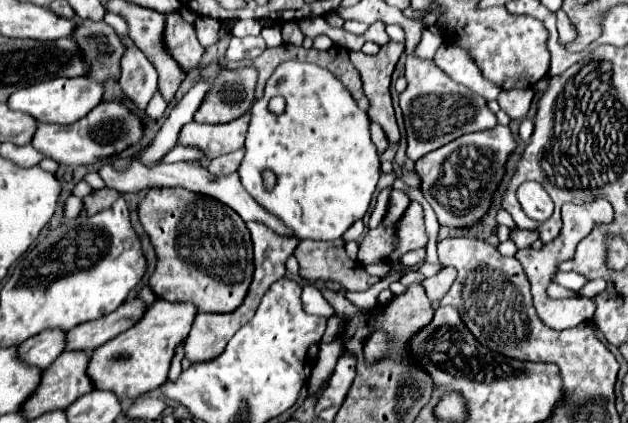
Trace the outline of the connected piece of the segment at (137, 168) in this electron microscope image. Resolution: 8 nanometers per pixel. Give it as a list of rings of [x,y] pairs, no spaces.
[[[133,161],[129,169],[125,171],[115,171],[111,163],[103,165],[99,169],[99,175],[105,179],[107,187],[113,187],[117,189],[119,193],[137,193],[141,189],[147,189],[147,187],[185,187],[185,189],[191,189],[195,193],[203,193],[203,195],[209,195],[225,205],[229,205],[233,211],[237,211],[237,215],[243,219],[243,221],[259,221],[263,225],[267,225],[271,231],[275,231],[277,235],[281,237],[295,237],[295,233],[283,225],[281,219],[277,219],[273,213],[269,213],[265,207],[261,207],[247,191],[245,187],[239,183],[239,175],[237,173],[231,173],[231,175],[225,175],[225,177],[217,177],[217,175],[211,175],[205,167],[197,167],[193,163],[173,163],[173,165],[167,165],[167,163],[157,163],[155,167],[145,167],[143,163],[139,161]]]

